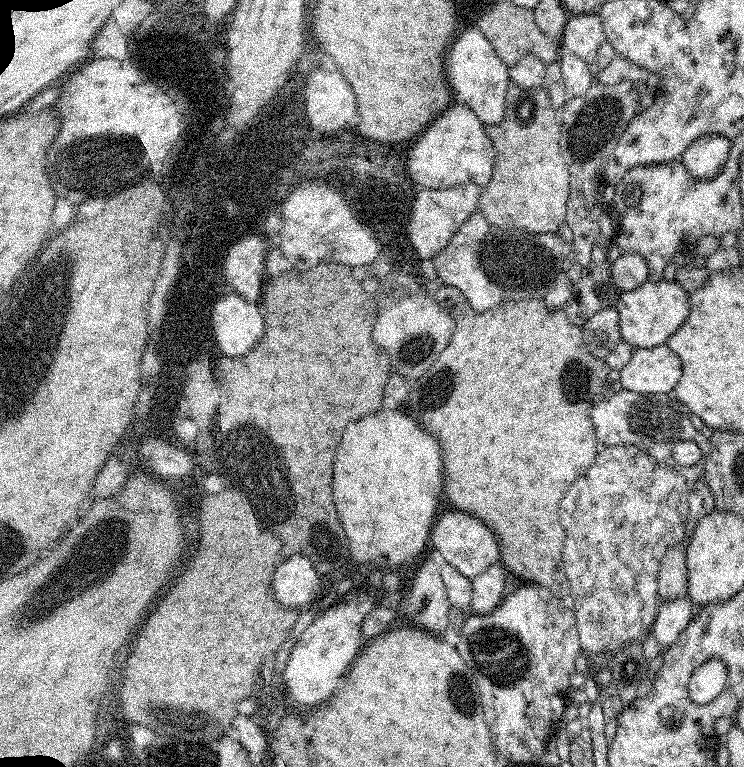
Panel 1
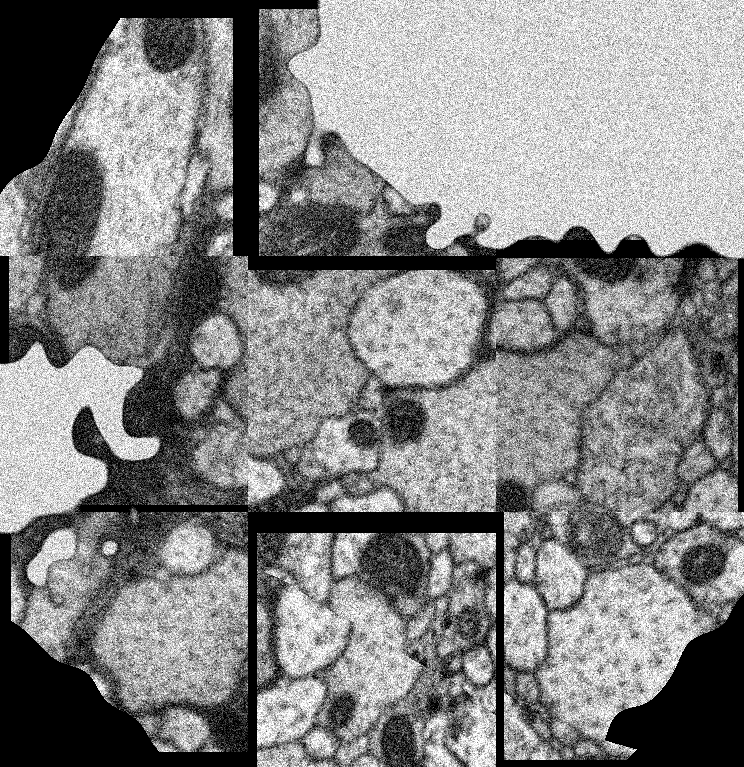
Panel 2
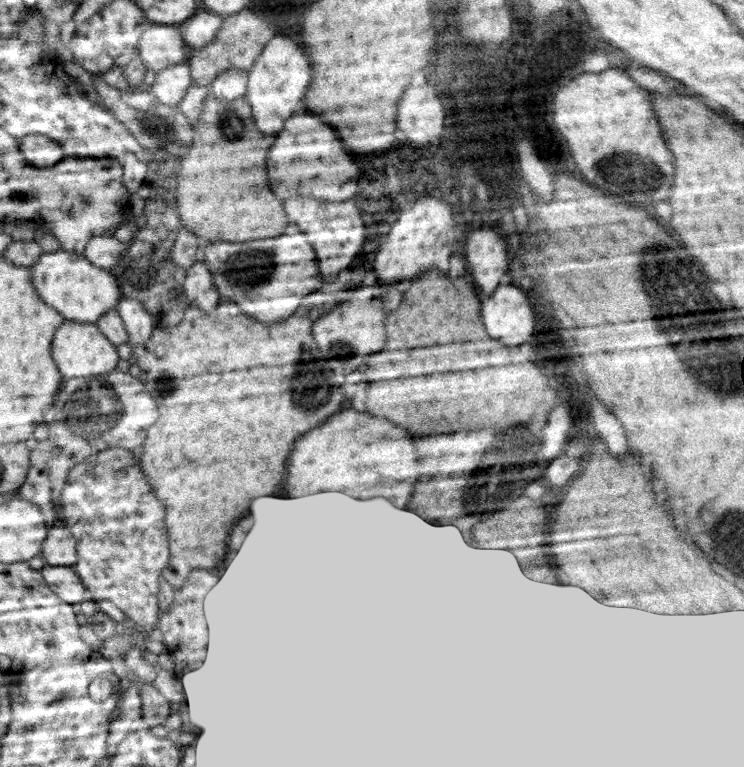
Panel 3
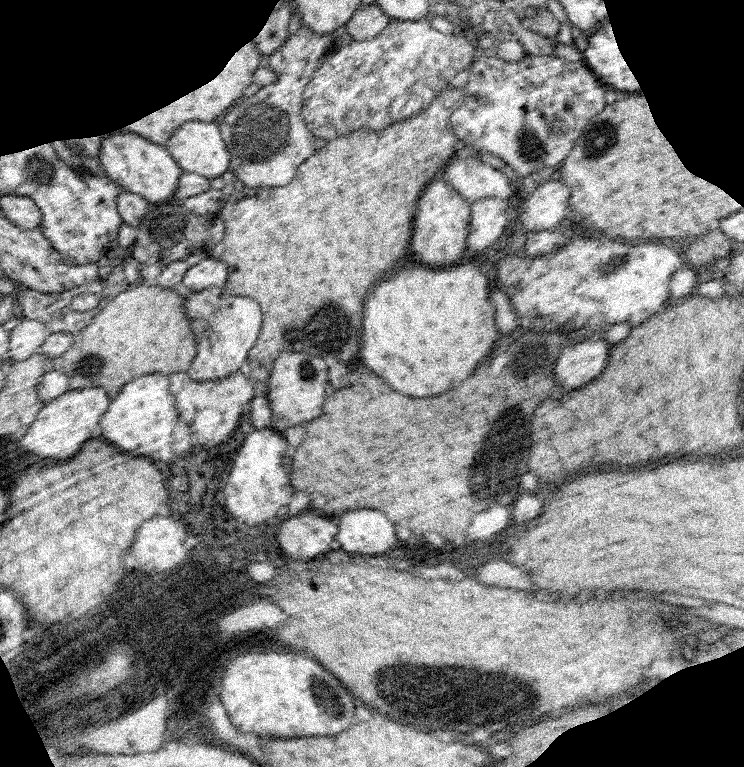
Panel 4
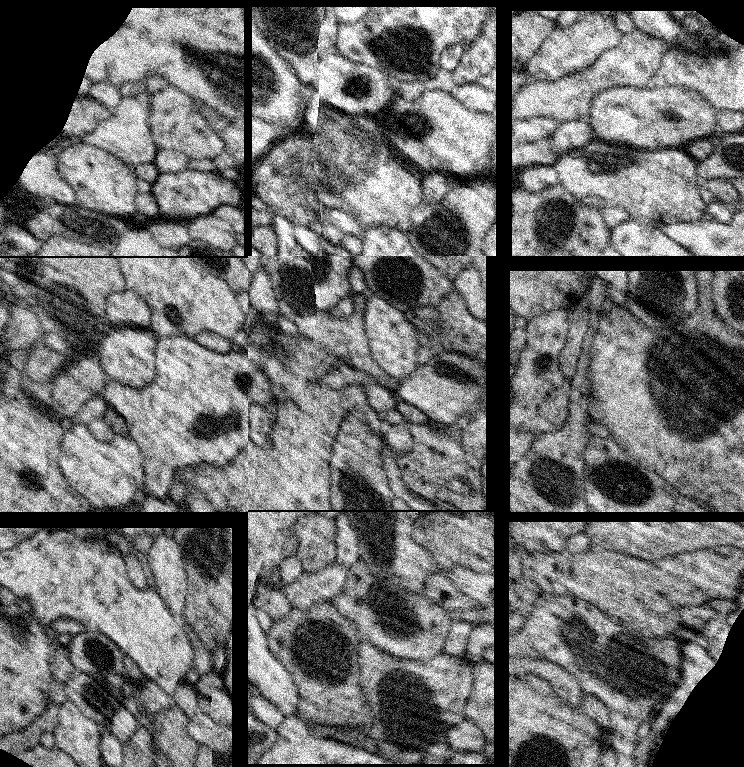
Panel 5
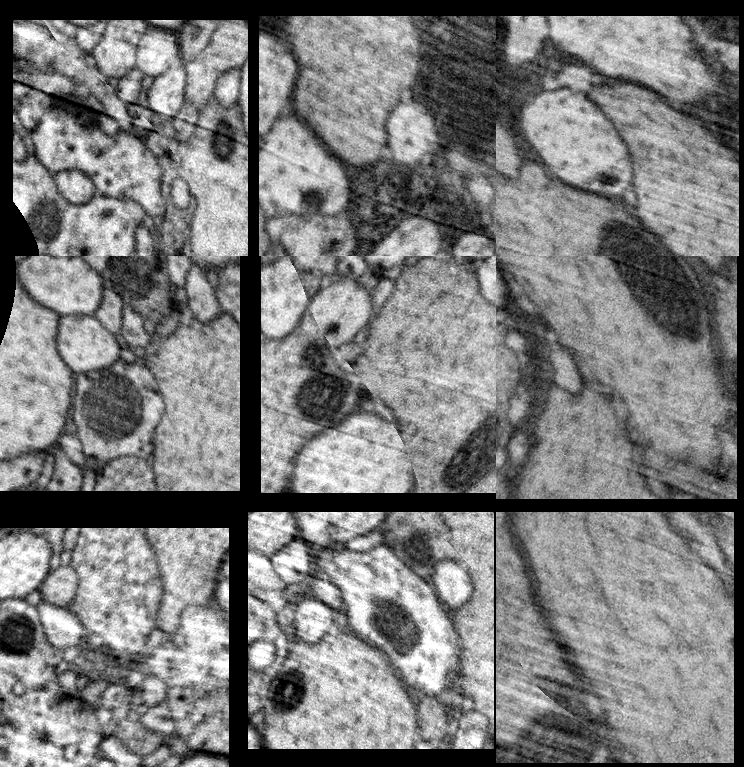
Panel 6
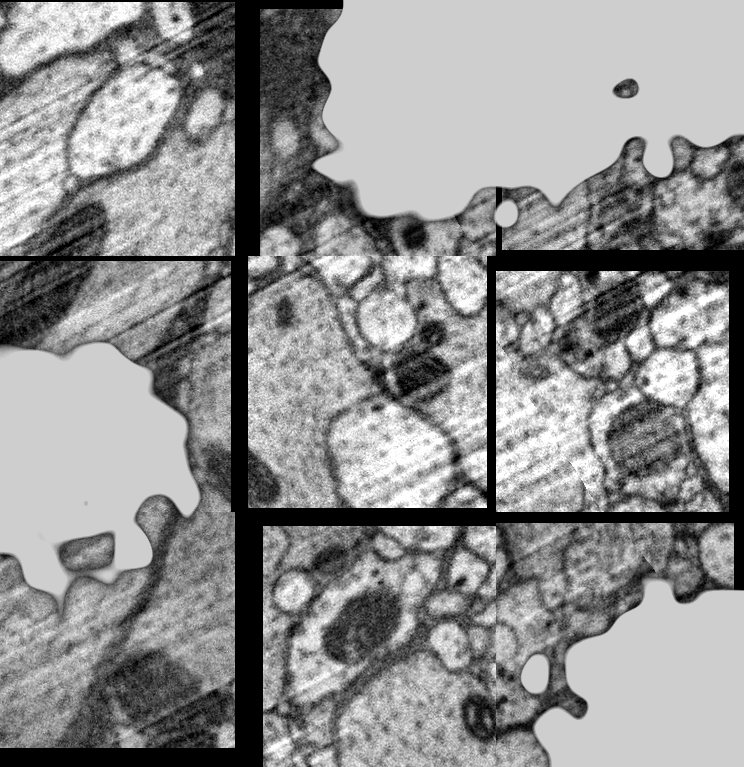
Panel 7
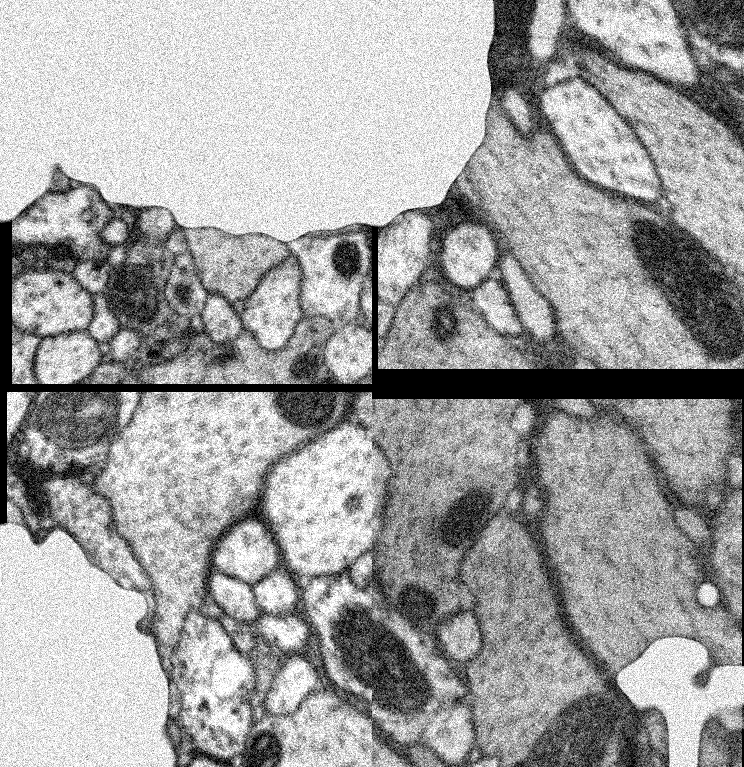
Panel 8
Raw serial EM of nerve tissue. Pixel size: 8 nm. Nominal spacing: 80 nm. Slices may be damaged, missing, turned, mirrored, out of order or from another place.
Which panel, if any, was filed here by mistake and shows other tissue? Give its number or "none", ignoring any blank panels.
5

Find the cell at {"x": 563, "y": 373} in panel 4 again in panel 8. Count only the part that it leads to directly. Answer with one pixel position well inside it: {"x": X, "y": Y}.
{"x": 461, "y": 637}

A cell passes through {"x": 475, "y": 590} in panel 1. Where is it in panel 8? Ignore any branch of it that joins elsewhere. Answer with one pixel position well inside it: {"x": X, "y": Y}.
{"x": 234, "y": 597}

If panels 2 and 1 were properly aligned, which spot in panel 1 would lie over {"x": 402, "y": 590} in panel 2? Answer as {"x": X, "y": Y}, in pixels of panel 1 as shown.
{"x": 540, "y": 256}

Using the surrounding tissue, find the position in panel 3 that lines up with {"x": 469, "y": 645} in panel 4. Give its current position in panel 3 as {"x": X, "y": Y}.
{"x": 646, "y": 355}

